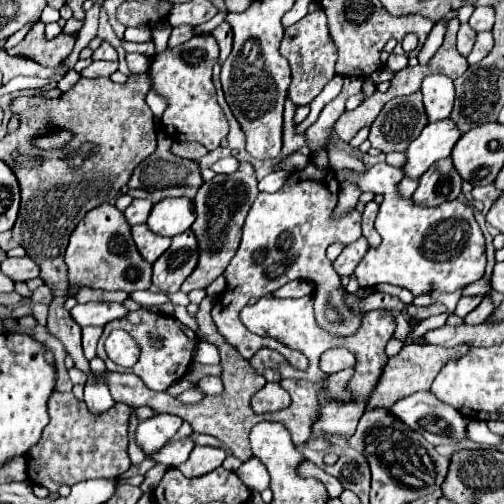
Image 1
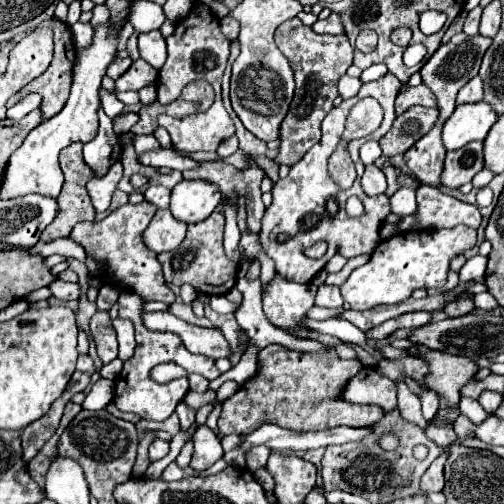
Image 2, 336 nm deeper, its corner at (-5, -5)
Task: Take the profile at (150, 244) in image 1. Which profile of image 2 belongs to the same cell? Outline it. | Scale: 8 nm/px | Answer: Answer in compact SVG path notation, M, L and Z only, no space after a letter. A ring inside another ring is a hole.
M163 208L163 210L155 212L143 238L145 238L147 248L161 254L161 252L169 252L169 250L177 248L183 242L185 232L187 232L187 224L175 220L173 214L169 212L169 208Z

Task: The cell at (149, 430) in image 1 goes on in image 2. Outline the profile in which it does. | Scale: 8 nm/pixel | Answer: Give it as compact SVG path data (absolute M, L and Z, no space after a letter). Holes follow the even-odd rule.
M157 438L151 446L149 446L149 460L161 460L163 456L167 456L169 452L169 444L161 438Z

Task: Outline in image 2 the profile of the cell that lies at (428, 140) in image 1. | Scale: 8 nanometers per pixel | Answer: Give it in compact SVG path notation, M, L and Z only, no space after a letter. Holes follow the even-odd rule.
M485 100L457 106L443 126L443 144L447 150L457 150L473 140L485 140L499 114Z

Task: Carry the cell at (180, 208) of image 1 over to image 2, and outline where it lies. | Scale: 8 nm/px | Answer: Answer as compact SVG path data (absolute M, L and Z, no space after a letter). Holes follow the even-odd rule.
M181 180L171 194L171 214L185 222L195 224L211 216L221 204L221 192L215 184L205 180Z

